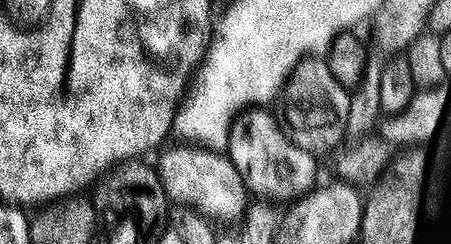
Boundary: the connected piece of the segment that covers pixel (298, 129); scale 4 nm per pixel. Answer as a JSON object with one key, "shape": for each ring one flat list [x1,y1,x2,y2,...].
{"shape":[[306,58,298,64,285,81,285,120,293,141,300,148,314,154,328,153,345,139,345,131,351,114,353,97,331,74,329,61,325,58]]}

